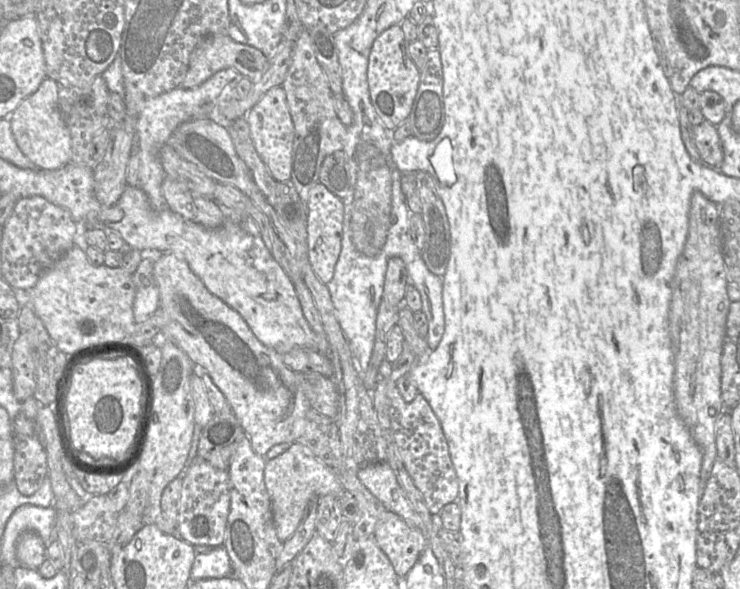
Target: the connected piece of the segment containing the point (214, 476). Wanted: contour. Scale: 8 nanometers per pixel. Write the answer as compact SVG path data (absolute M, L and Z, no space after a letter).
M195 459L182 474L176 534L192 546L224 547L229 505L227 470L216 469L203 460Z

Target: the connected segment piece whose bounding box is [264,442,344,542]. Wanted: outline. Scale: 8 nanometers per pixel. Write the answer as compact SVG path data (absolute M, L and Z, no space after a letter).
M297 442L292 443L282 454L266 461L264 481L271 500L276 535L282 542L296 531L312 496L339 496L344 490L334 473Z

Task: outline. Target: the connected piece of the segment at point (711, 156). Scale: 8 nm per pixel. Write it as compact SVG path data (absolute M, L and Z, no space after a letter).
M704 119L693 127L692 136L701 159L712 168L719 169L724 153L717 126Z

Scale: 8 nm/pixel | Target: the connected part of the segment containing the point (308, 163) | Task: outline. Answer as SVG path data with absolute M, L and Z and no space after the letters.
M303 29L294 44L294 51L286 77L281 85L295 130L292 147L290 180L300 196L307 202L310 189L319 181L325 157L343 150L347 126L335 112L334 95L313 49L309 30Z

